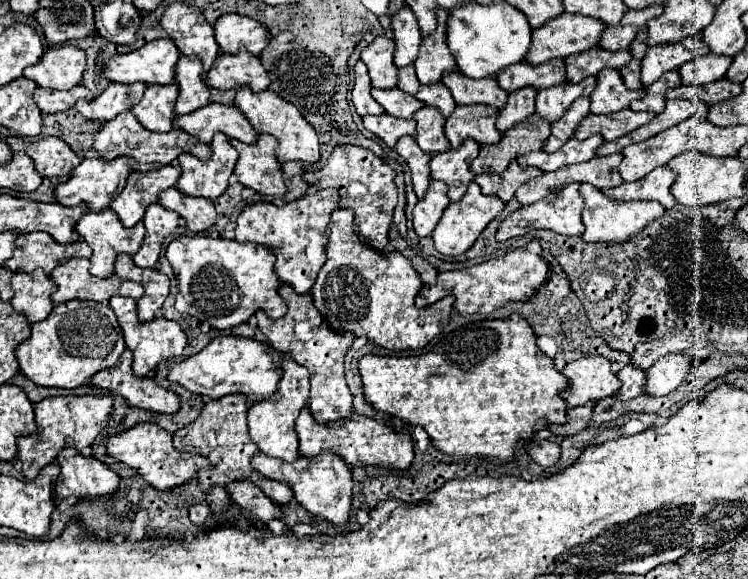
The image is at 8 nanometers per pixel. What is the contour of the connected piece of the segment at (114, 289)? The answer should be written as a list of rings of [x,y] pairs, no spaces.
[[[71,258],[69,262],[57,266],[49,278],[57,284],[57,292],[51,296],[55,304],[81,298],[81,300],[97,300],[107,304],[111,296],[129,296],[139,300],[143,296],[143,286],[135,282],[121,280],[117,274],[109,278],[95,278],[89,274],[89,260]]]

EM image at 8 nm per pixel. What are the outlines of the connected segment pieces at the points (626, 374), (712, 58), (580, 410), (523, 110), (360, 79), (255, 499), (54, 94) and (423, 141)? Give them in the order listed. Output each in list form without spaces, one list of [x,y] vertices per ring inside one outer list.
[[[629,364],[629,366],[625,366],[617,374],[617,378],[623,382],[623,386],[615,392],[615,398],[619,398],[619,400],[631,400],[631,398],[637,398],[643,392],[643,386],[645,386],[645,370],[633,368]]]
[[[705,54],[697,60],[685,62],[679,68],[683,84],[709,84],[715,80],[721,80],[731,66],[731,56],[717,56],[717,54]]]
[[[585,404],[585,406],[577,406],[573,410],[567,412],[567,422],[563,426],[559,424],[551,424],[547,426],[553,434],[559,434],[559,436],[569,436],[569,434],[577,434],[581,430],[585,430],[589,426],[589,420],[593,416],[593,404]]]
[[[529,86],[511,92],[507,98],[507,104],[499,110],[497,128],[501,132],[507,132],[519,120],[525,120],[527,116],[535,114],[535,96],[537,96],[537,90],[529,88]]]
[[[359,60],[355,64],[355,86],[353,86],[353,104],[355,104],[355,110],[359,116],[365,116],[365,114],[383,114],[385,110],[373,100],[371,96],[371,80],[369,80],[369,74],[367,74],[367,68],[365,64]]]
[[[233,482],[233,484],[227,484],[225,490],[235,504],[249,510],[261,522],[281,518],[279,506],[275,502],[271,502],[257,486],[249,484],[249,482]]]
[[[77,84],[69,90],[47,90],[47,88],[35,88],[33,92],[37,106],[41,108],[41,112],[63,112],[67,108],[73,108],[75,102],[79,98],[91,100],[93,94],[91,90],[87,90],[83,84]]]
[[[425,106],[421,110],[417,110],[413,114],[415,122],[417,122],[417,144],[423,152],[431,152],[431,154],[439,154],[451,148],[447,136],[443,134],[443,124],[445,124],[445,116],[441,116],[437,112],[437,108],[433,106]]]

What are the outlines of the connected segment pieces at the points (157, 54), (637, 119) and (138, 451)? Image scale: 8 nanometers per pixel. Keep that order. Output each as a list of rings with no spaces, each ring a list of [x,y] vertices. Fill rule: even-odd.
[[[153,40],[145,46],[117,54],[107,60],[103,74],[109,82],[145,82],[145,84],[171,84],[175,82],[175,64],[179,60],[179,50],[173,40]]]
[[[625,108],[615,114],[589,114],[575,132],[577,140],[585,140],[593,134],[601,134],[605,140],[617,140],[619,136],[625,136],[633,132],[635,128],[651,122],[655,118],[653,112],[633,112],[631,108]]]
[[[141,422],[115,436],[109,436],[105,446],[107,446],[109,456],[113,456],[115,460],[137,470],[157,490],[171,490],[179,484],[185,484],[187,480],[195,478],[199,470],[211,466],[209,460],[201,454],[183,454],[183,452],[175,450],[175,446],[171,442],[171,434],[151,422]]]

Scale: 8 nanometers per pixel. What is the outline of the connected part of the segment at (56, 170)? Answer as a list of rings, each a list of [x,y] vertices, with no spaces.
[[[41,138],[39,142],[27,140],[25,154],[33,160],[37,172],[47,178],[55,178],[55,176],[67,178],[81,162],[73,154],[73,150],[59,138]]]

